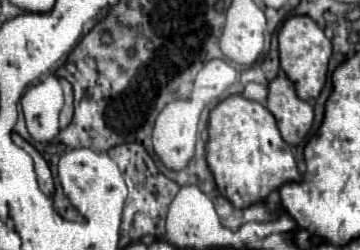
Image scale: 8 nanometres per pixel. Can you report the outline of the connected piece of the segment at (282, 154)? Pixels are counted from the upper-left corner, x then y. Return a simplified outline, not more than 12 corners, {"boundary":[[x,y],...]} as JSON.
{"boundary":[[264,105],[210,111],[206,161],[238,209],[300,181]]}

